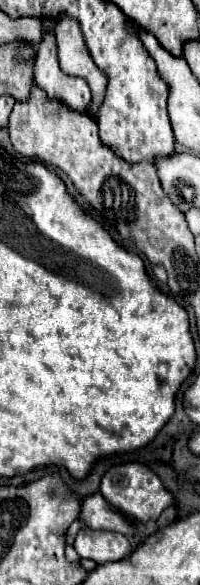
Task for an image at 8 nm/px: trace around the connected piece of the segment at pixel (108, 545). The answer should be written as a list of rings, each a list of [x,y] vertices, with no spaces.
[[[83,529],[75,539],[75,551],[83,559],[91,559],[101,565],[127,557],[131,553],[131,543],[129,537],[123,537],[121,533]]]

